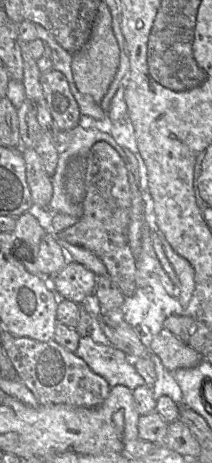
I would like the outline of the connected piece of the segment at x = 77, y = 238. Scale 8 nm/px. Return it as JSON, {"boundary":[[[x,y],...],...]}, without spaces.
{"boundary":[[[107,142],[92,145],[88,155],[85,176],[85,198],[82,216],[78,221],[58,233],[64,241],[94,253],[105,265],[107,274],[125,298],[131,297],[136,289],[136,260],[128,243],[131,208],[131,189],[124,161]]]}

